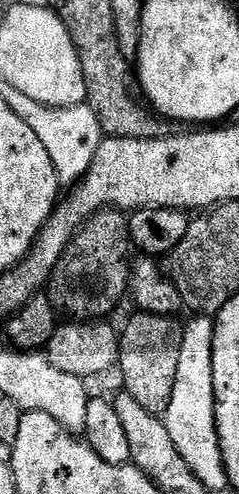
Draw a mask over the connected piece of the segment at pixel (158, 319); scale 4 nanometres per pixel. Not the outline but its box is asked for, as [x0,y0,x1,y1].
[117,311,184,417]

